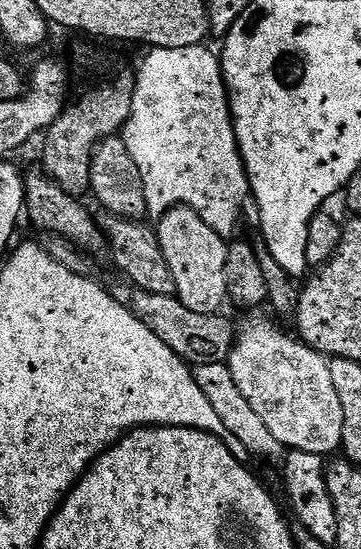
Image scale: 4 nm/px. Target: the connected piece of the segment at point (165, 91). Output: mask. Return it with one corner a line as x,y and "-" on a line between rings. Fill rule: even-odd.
200,45
189,49
161,49
160,47
150,48
135,75
135,92
133,93
132,113
129,114
128,123
121,132
125,146
129,149
129,155
133,157
134,164
141,171
141,179
144,181
145,205
147,214
151,217
164,215
174,207
188,207
193,209
213,229
213,233
224,237
231,237
231,234
239,227
239,218
243,215
243,202
248,202
251,195
251,182
247,179
247,170
243,164
243,158
237,145
235,136
235,123
231,120
231,101
227,97
227,83
223,80
223,65
218,54
210,51
210,46

